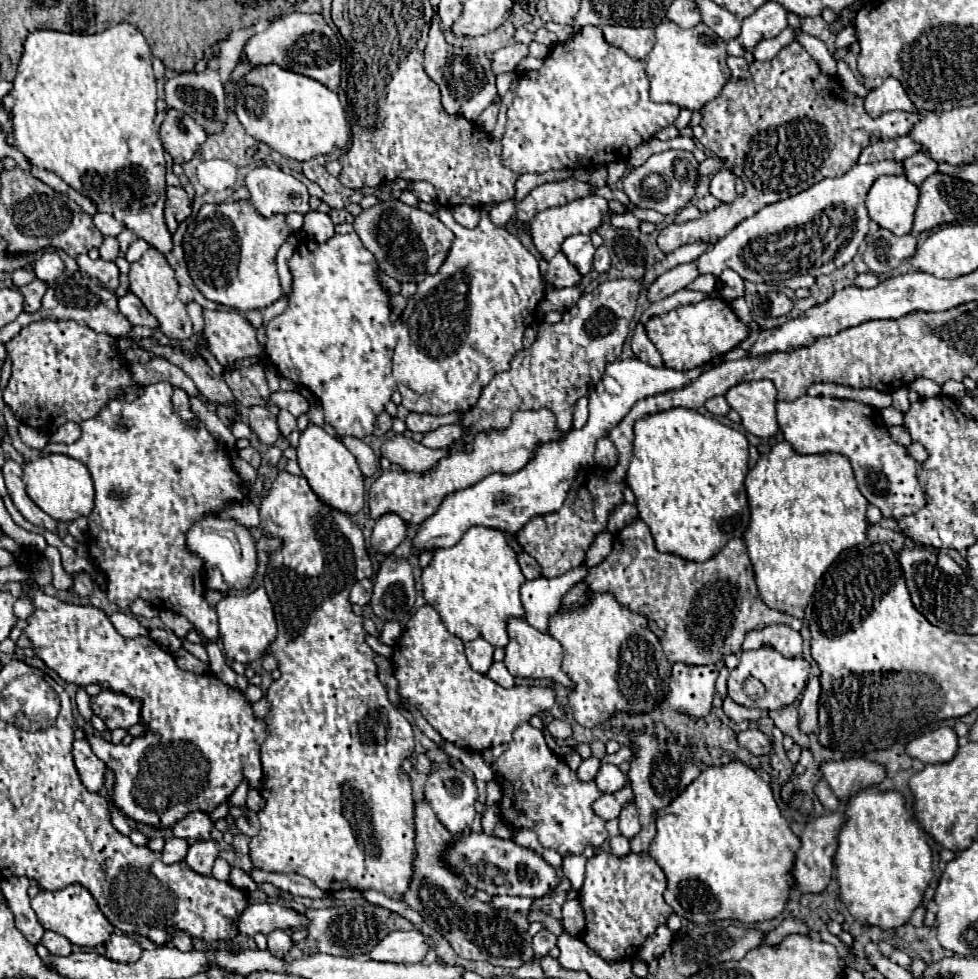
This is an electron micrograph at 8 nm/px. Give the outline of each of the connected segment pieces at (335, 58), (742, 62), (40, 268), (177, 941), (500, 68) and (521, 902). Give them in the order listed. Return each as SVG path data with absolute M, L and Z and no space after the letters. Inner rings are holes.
M292 12L274 20L264 32L254 34L244 46L244 58L252 66L260 64L278 64L286 70L310 76L330 90L336 90L340 84L340 42L334 30L326 24L322 14L302 14Z
M728 56L728 68L734 78L748 78L748 62L744 56Z
M46 252L36 260L34 272L42 282L52 284L56 278L60 278L64 274L64 262L56 252Z
M174 930L170 934L170 942L178 948L178 950L192 950L192 938L190 934L186 934L184 930Z
M512 44L512 46L506 46L502 50L498 50L494 56L492 56L492 72L494 74L500 74L500 72L510 72L510 70L516 70L518 62L528 56L528 48L524 44Z
M494 896L490 906L494 908L506 908L506 910L518 910L522 914L528 914L532 906L532 898L520 898L520 896Z

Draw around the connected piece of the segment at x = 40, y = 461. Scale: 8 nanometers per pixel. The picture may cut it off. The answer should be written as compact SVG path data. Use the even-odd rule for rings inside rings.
M50 454L24 464L24 482L34 504L58 522L74 522L82 516L88 516L94 508L94 486L90 472L82 462L70 456Z

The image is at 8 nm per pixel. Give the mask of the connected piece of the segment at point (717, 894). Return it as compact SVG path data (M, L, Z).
M736 760L704 768L676 800L658 812L656 830L658 834L650 844L650 856L666 874L668 886L664 900L680 918L696 924L724 918L750 924L772 920L784 910L794 888L790 870L800 840L780 814L772 788L746 764Z

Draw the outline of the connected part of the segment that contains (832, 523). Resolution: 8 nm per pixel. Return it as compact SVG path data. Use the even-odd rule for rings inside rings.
M786 440L776 442L768 454L758 458L758 464L746 476L746 490L752 518L744 532L744 542L754 566L758 592L770 608L802 618L818 578L828 570L836 556L866 540L868 500L860 494L850 460L844 454L798 454Z

